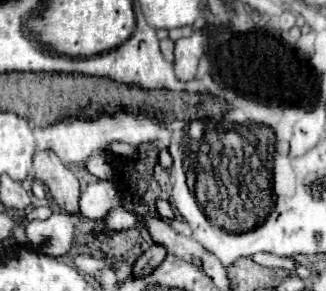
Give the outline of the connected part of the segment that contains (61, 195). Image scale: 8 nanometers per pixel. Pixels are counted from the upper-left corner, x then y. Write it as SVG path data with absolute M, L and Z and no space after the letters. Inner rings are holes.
M42 151L34 157L34 173L48 189L58 207L66 213L78 213L80 183L74 173L52 153Z

